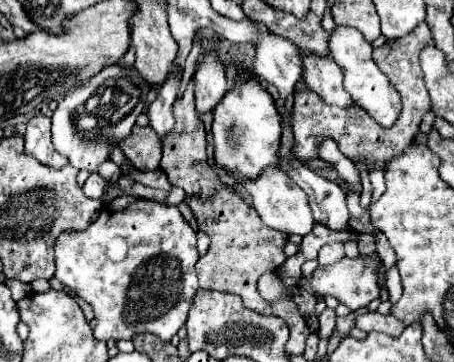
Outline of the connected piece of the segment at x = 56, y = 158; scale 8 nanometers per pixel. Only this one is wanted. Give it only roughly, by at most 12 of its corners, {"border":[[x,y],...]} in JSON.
{"border":[[51,119],[27,121],[25,153],[61,169],[67,157],[51,143]]}

